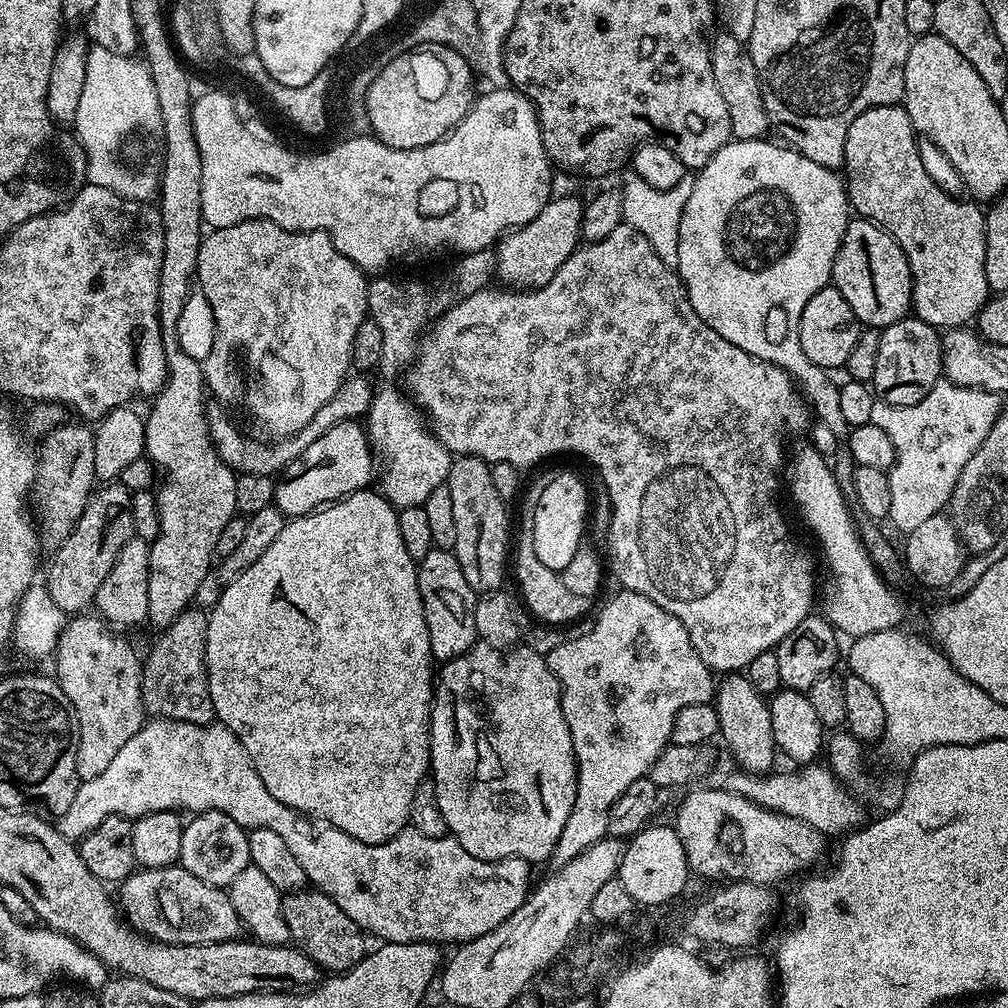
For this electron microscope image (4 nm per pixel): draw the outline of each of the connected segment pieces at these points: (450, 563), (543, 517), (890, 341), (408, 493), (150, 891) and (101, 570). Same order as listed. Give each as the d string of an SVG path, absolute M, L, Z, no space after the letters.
M433 547L432 552L418 562L416 581L424 607L426 630L430 634L433 661L447 662L466 654L478 640L474 626L478 594L466 582L466 574L462 574L462 566L458 566L455 551Z
M572 472L556 476L536 496L536 504L531 505L534 514L534 554L550 570L561 573L574 550L585 539L586 525L590 519L590 488L583 484Z
M909 314L880 332L878 362L874 366L870 387L879 399L885 400L890 406L914 406L914 402L922 402L922 398L934 390L934 386L942 379L943 371L941 333Z
M377 387L366 416L368 443L378 461L378 488L397 510L421 507L433 490L447 484L454 459L453 453L426 427L421 409L401 392Z
M179 864L139 869L119 888L118 904L127 923L149 939L163 944L202 945L237 939L241 933L241 922L227 891L202 881Z
M108 482L97 487L86 502L86 510L82 510L82 518L74 526L74 530L55 549L52 565L48 568L46 587L50 598L54 598L58 610L66 614L80 614L84 608L95 601L98 586L110 574L110 566L114 566L114 558L118 558L118 550L126 546L133 535L132 530L132 492L119 482Z

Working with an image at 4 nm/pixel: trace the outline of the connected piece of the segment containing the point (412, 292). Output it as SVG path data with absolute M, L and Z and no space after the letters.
M491 251L470 252L453 260L456 261L433 280L387 280L384 274L369 279L368 316L378 322L384 347L384 353L380 355L379 371L384 371L388 376L396 376L401 371L401 375L415 360L425 329L445 312L449 312L455 304L461 304L467 296L485 287L493 279L496 257Z

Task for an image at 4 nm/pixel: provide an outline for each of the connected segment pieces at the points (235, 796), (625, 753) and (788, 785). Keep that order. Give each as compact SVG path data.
M163 718L145 719L138 734L134 734L134 738L130 738L130 742L126 742L118 754L114 754L114 762L110 762L110 766L106 766L98 778L83 781L76 789L74 802L70 802L70 810L59 817L58 827L65 838L79 842L107 816L135 818L151 812L170 812L180 808L185 808L188 814L221 812L234 818L234 822L245 830L274 830L274 834L279 834L285 840L290 854L294 854L294 859L301 864L308 884L326 893L335 904L342 906L342 911L348 917L354 918L363 932L369 937L377 936L380 942L431 942L447 946L473 940L506 922L506 918L510 918L510 914L514 914L514 910L518 910L518 906L528 899L533 883L533 865L529 861L517 856L505 860L474 858L474 854L466 854L466 850L462 850L451 834L442 838L426 838L426 834L418 834L418 830L409 826L384 844L367 844L358 842L358 838L350 838L350 834L327 824L325 820L302 815L298 810L278 802L278 798L266 790L262 778L258 778L258 770L254 770L238 738L219 722L191 724Z
M627 590L617 593L605 602L585 636L550 650L546 657L560 683L560 701L576 755L576 797L570 818L566 818L566 826L562 826L562 838L558 838L552 852L551 863L556 866L578 858L578 854L609 835L612 804L618 802L630 782L643 780L651 773L652 763L672 739L678 710L709 703L714 696L714 673L698 658L698 650L694 650L686 626L682 626L674 614L662 610L658 602L642 594Z
M809 762L801 765L796 772L788 772L775 786L784 792L778 799L776 811L788 817L802 818L825 836L846 834L861 827L864 820L864 810L859 802L854 800L838 782L839 777L829 765L821 762Z

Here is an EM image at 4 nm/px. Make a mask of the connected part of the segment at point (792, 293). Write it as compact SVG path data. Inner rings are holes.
M768 138L758 140L733 139L731 142L724 144L722 150L718 150L718 154L714 154L714 158L710 158L704 168L695 173L690 198L686 202L686 210L682 210L682 222L678 226L678 250L676 251L675 267L678 269L679 278L688 292L690 306L694 306L698 318L702 318L702 322L706 322L706 326L710 326L710 330L714 330L714 334L722 334L722 338L726 338L726 342L734 342L734 346L738 346L738 350L746 350L746 354L750 354L755 360L765 360L771 364L777 364L779 368L783 368L785 372L798 378L799 383L802 385L802 395L810 405L815 419L819 423L828 426L835 434L837 440L835 454L830 458L832 472L835 474L835 481L838 482L839 488L843 490L845 495L850 496L853 492L853 470L856 463L853 455L850 454L847 441L849 426L845 422L842 410L839 407L840 390L837 381L832 381L828 377L831 375L827 371L818 370L816 365L810 362L810 358L806 358L806 354L800 345L802 310L806 310L806 302L810 302L810 298L814 298L814 294L818 294L818 290L829 287L834 258L840 249L844 231L848 228L850 219L848 189L845 181L833 169L818 166L818 162L810 162L810 158L806 158L791 146L785 146L780 142L771 144L770 141L771 139Z

